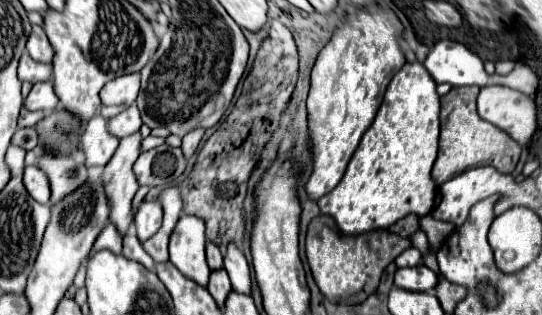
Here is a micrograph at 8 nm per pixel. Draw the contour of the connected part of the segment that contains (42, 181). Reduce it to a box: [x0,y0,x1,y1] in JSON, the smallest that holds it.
[24,166,50,204]

